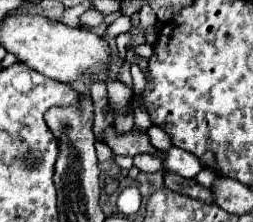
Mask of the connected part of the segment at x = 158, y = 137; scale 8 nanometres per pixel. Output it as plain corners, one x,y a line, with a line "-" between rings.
156,125
148,129
148,137
150,137
150,143
156,151
168,151
172,147
172,141
170,141
168,133
164,129
156,127

